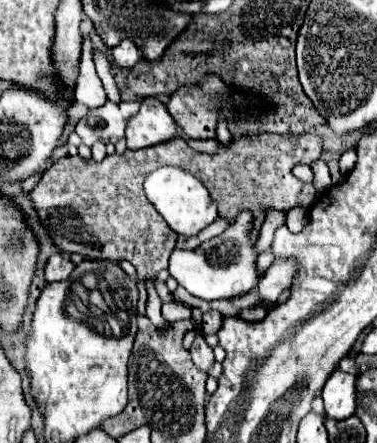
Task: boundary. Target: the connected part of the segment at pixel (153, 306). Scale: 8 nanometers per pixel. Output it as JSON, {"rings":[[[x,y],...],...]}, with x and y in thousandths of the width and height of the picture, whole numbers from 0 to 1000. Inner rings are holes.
{"rings":[[[393,634],[385,646],[390,655],[387,707],[393,707],[393,720],[398,720],[414,738],[435,743],[435,738],[446,738],[451,729],[424,711],[430,679],[424,679],[424,670],[419,670],[411,643],[401,634]]]}

